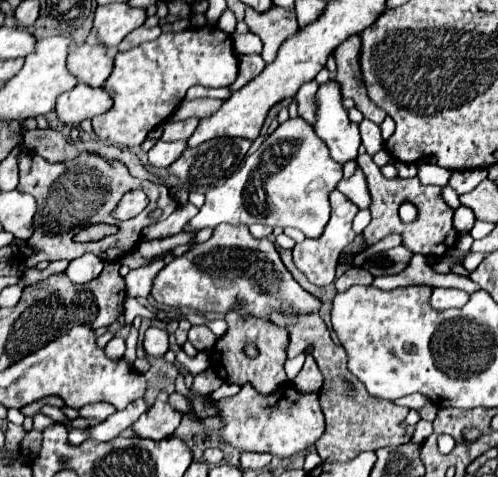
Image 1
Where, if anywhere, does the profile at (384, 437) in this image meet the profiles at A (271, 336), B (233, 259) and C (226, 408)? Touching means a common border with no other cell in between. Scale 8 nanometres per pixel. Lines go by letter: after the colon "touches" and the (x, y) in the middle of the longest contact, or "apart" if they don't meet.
A: touches (286, 334)
B: touches (291, 315)
C: touches (324, 418)

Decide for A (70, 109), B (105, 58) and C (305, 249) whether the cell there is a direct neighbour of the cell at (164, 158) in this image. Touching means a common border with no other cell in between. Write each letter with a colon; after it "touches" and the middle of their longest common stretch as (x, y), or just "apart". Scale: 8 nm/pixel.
A: apart
B: apart
C: apart

